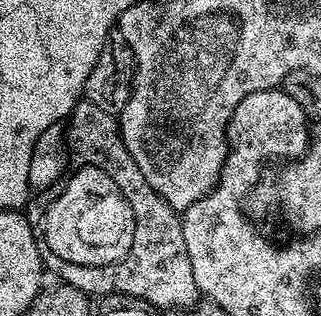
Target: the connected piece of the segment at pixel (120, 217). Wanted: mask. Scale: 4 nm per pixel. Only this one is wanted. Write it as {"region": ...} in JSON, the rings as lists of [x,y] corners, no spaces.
{"region":[[[85,164],[63,192],[48,206],[41,226],[42,241],[57,256],[78,266],[107,266],[127,257],[133,244],[136,220],[124,194],[100,166]]]}

